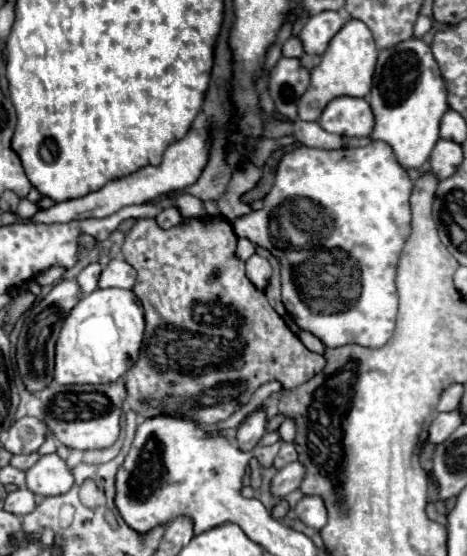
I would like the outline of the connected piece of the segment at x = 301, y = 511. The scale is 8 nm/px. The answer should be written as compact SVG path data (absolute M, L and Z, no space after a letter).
M303 497L297 505L295 505L295 513L297 517L311 529L321 529L327 521L327 513L325 513L325 505L321 501L321 497Z

